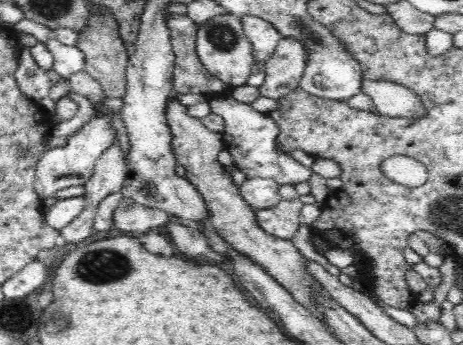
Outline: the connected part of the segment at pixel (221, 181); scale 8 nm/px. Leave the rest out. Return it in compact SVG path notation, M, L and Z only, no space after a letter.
M176 96L172 97L166 106L166 118L172 131L172 148L177 164L184 166L184 177L198 189L206 201L210 213L208 225L212 226L231 248L261 264L276 282L293 294L296 302L316 314L316 298L325 292L324 287L310 276L310 272L306 270L306 259L291 240L272 236L258 224L256 210L244 200L239 187L218 162L218 154L225 149L223 133L212 132L200 119L192 117L185 104L180 103Z

